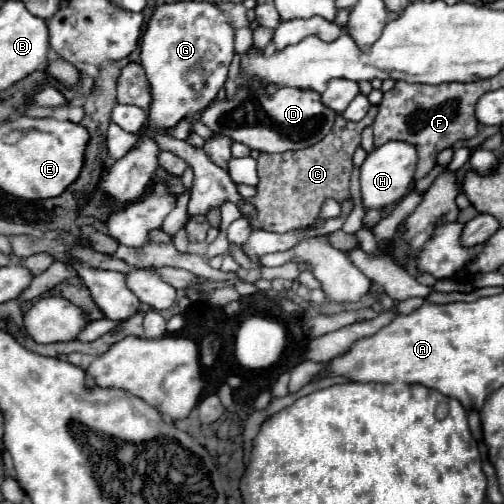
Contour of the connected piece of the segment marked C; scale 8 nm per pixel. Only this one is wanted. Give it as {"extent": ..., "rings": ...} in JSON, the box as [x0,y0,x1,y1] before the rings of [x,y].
{"extent":[245,106,377,232],"rings":[[[371,106],[367,116],[359,122],[349,122],[343,116],[337,116],[333,130],[317,144],[303,150],[281,152],[259,156],[259,186],[253,198],[245,202],[255,206],[257,216],[249,216],[251,226],[267,232],[291,232],[303,226],[309,226],[317,216],[325,198],[335,198],[343,202],[349,198],[349,178],[353,170],[353,154],[361,144],[361,132],[365,126],[371,126],[377,116],[377,106]]]}

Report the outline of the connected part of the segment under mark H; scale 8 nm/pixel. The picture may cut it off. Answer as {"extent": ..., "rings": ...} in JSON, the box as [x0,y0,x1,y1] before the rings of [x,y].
{"extent":[361,142,417,210],"rings":[[[387,142],[375,148],[361,166],[361,196],[367,210],[383,208],[399,202],[413,184],[413,174],[417,168],[417,148],[409,146],[409,142]]]}

